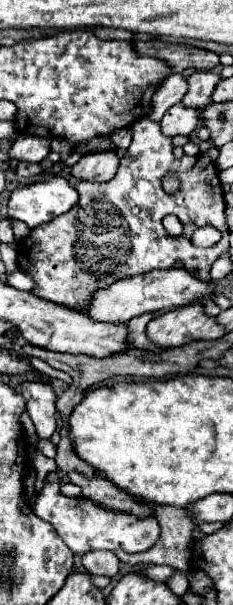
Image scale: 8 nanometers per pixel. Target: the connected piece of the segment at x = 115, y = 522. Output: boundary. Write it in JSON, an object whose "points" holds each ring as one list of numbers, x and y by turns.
{"points":[[56,472,47,475,43,489,33,505,33,511,35,515,39,515,41,519,45,519,55,527,55,531,61,535,61,539,69,545,69,549,75,555,85,555,87,551,95,551,95,549,109,549,109,551,121,549,125,553,141,553,151,549,157,543,161,535,161,527,157,519,153,517,139,519,131,513,113,511,87,497,77,497,77,499,65,497,59,493,59,485,61,485,61,479]]}

